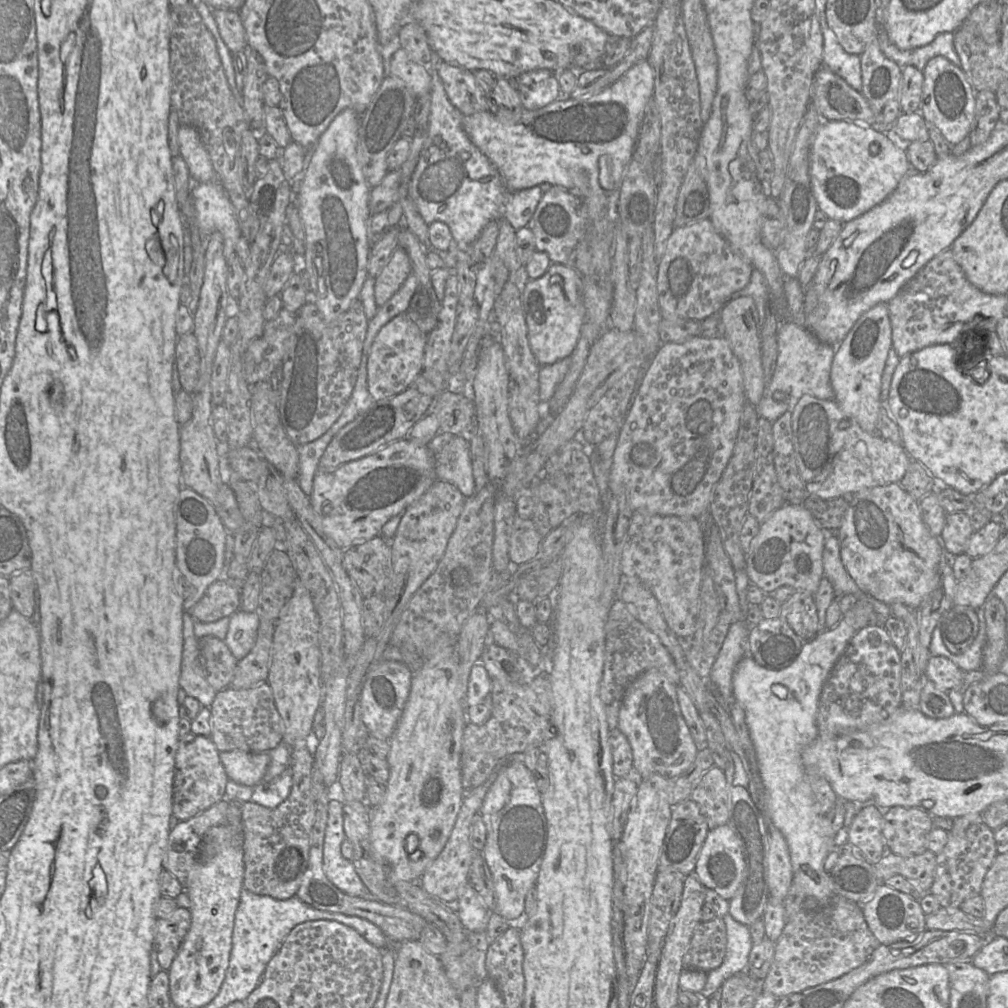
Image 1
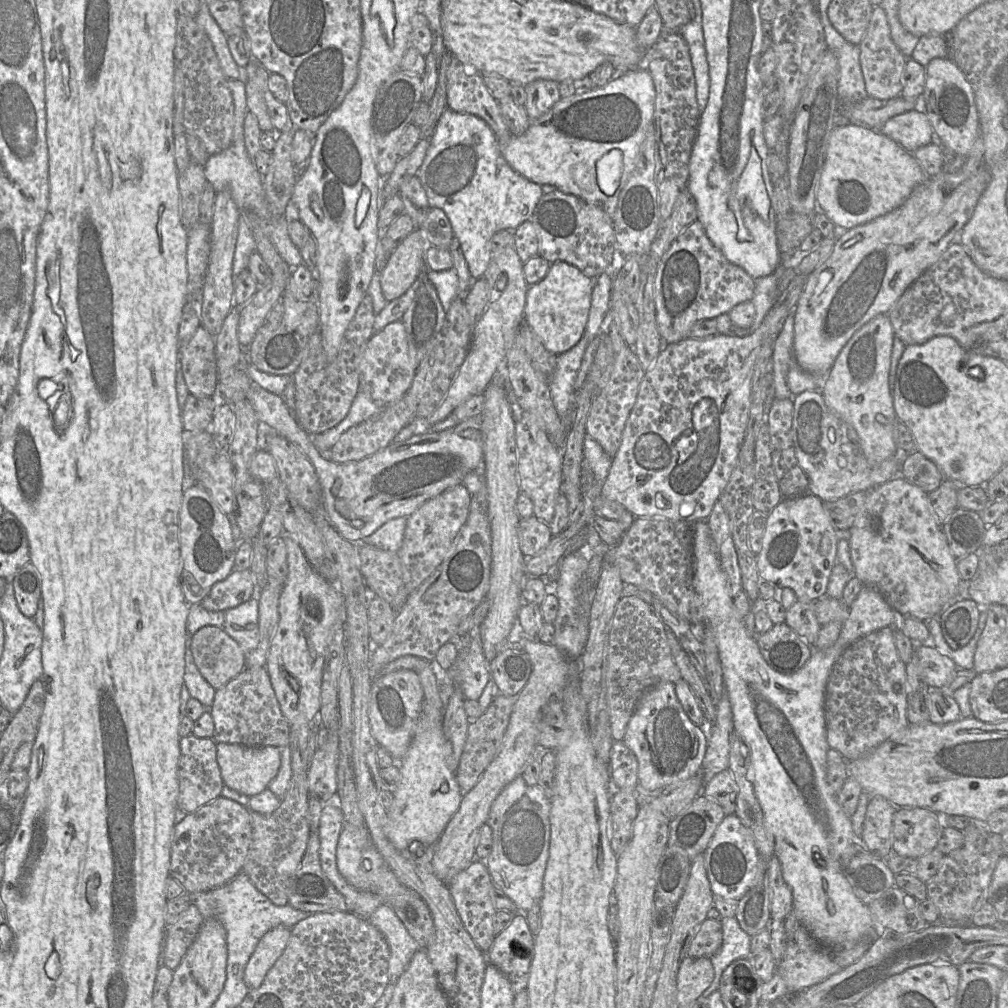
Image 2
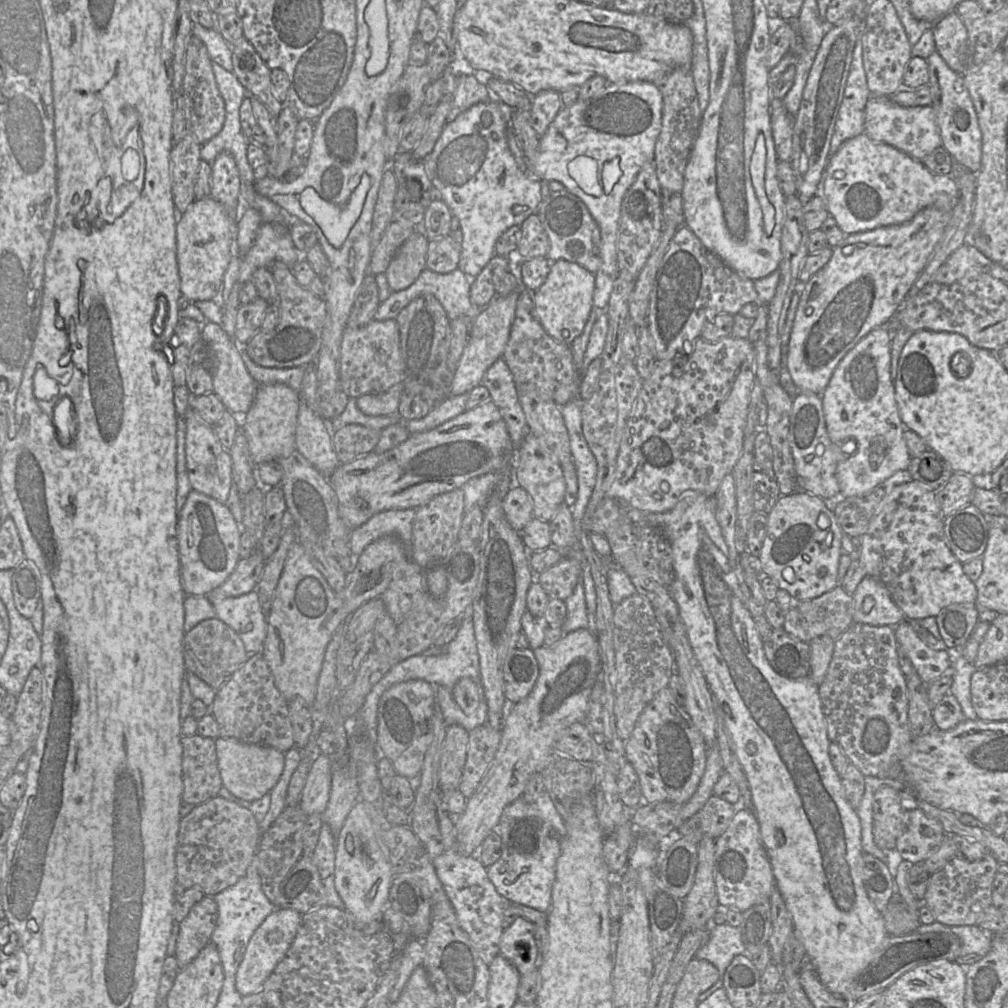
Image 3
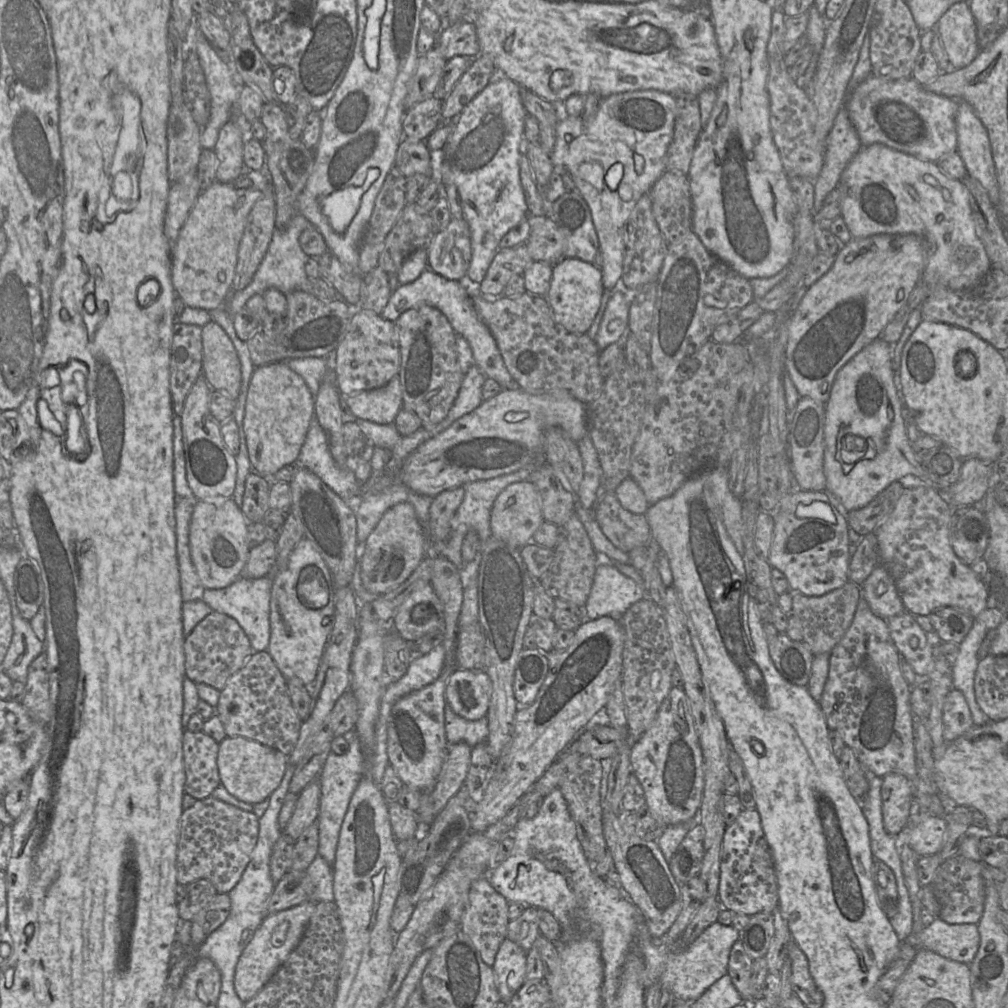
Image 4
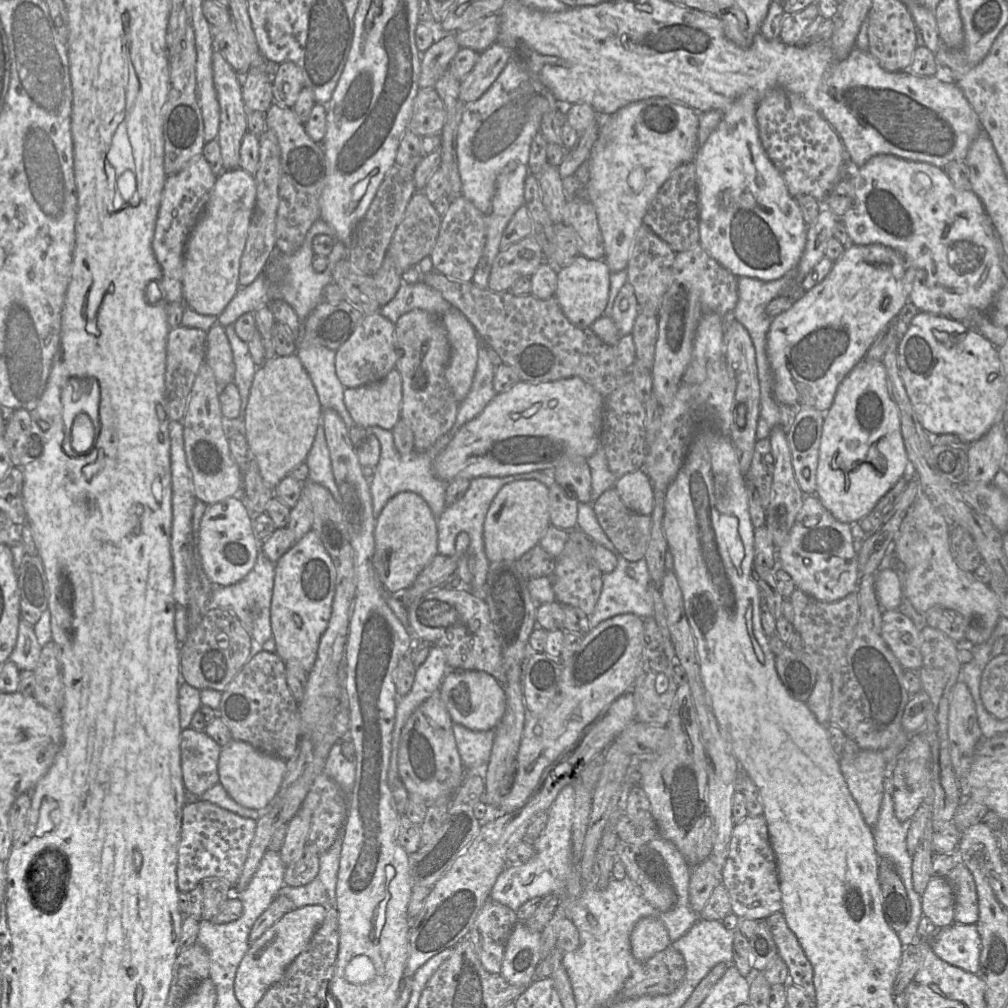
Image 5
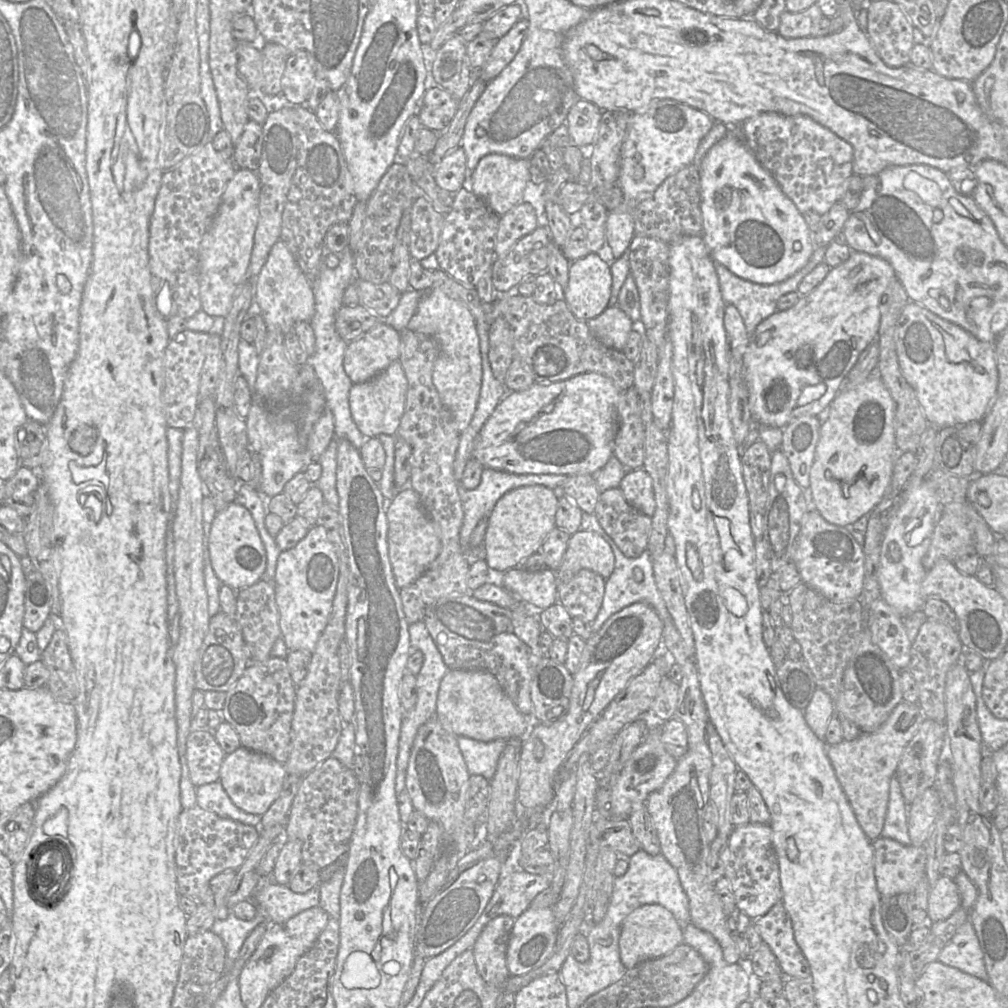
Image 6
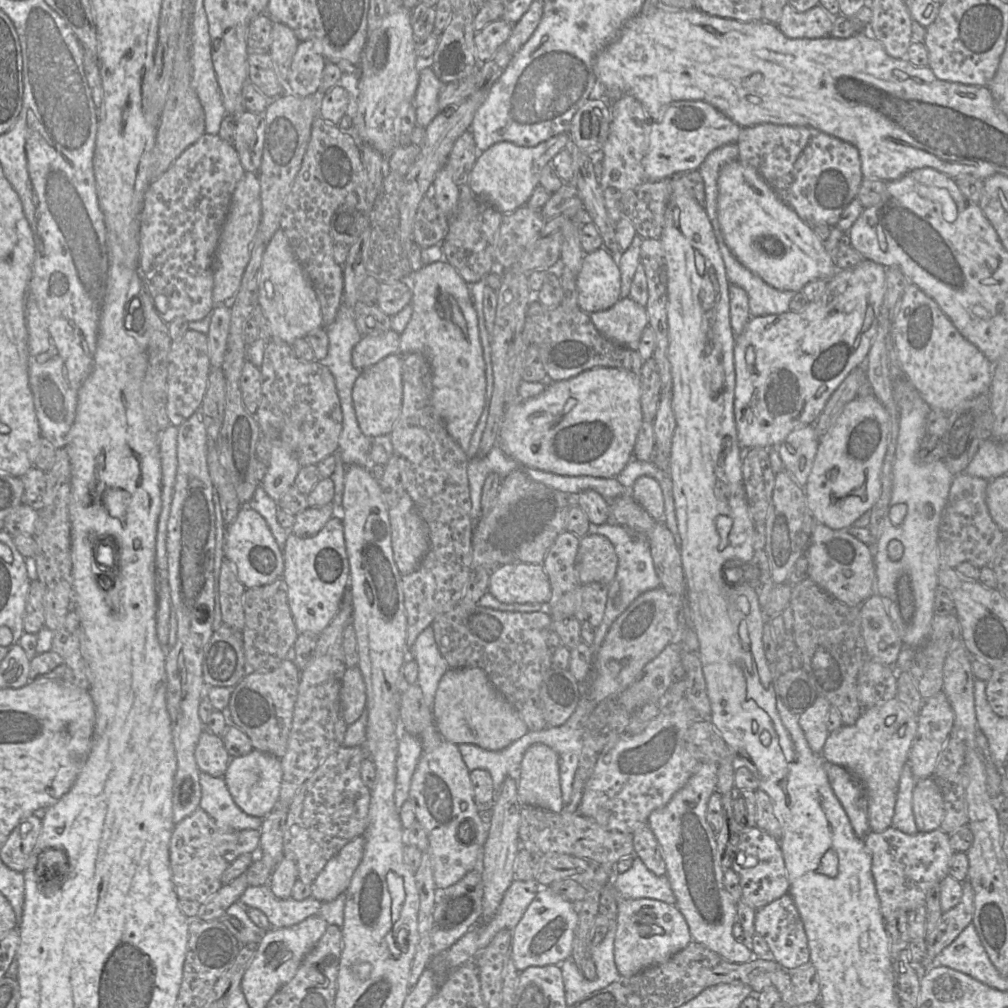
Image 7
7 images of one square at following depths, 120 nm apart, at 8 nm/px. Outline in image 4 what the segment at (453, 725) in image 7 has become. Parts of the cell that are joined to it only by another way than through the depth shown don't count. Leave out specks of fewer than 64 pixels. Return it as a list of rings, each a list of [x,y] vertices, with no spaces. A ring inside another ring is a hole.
[[[456,669],[448,678],[446,703],[459,716],[478,720],[487,715],[492,682],[485,671]]]

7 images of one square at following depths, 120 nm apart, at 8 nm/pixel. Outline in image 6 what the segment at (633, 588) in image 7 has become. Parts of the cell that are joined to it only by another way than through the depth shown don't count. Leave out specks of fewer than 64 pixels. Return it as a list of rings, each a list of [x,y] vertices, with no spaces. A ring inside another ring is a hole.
[[[585,512],[582,513],[580,530],[591,531],[599,534],[610,545],[615,556],[615,568],[610,577],[606,579],[605,592],[602,605],[595,620],[591,623],[591,629],[593,633],[599,631],[600,628],[603,626],[603,624],[612,615],[619,612],[623,608],[637,602],[642,602],[649,605],[657,613],[657,615],[659,616],[660,620],[663,623],[673,623],[674,625],[672,617],[669,614],[666,608],[666,604],[656,585],[653,566],[652,566],[653,557],[647,551],[647,549],[638,558],[626,557],[617,547],[615,542],[607,535],[607,533],[601,527],[594,513],[593,514],[588,514]],[[635,568],[639,568],[643,572],[644,577],[641,582],[637,582],[634,579],[633,571]]]

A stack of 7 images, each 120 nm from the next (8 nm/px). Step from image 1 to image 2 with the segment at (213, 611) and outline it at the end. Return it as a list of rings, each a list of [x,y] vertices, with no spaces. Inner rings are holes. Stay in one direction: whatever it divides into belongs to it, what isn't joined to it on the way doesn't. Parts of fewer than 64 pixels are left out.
[[[233,569],[224,580],[212,586],[199,604],[208,611],[226,611],[257,597],[259,592],[260,587],[250,569]]]

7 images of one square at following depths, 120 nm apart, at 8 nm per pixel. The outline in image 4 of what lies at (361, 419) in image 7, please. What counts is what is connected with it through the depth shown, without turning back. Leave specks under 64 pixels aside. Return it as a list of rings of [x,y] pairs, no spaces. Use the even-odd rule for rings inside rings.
[[[399,374],[385,386],[352,394],[346,399],[352,414],[357,418],[377,424],[394,423],[403,407]]]

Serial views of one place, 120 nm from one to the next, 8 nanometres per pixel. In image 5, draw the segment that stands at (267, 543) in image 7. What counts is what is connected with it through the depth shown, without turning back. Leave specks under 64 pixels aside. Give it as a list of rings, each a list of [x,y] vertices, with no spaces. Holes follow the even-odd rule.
[[[237,497],[209,504],[202,516],[198,536],[198,553],[202,569],[213,586],[229,586],[242,580],[257,559],[253,521]]]

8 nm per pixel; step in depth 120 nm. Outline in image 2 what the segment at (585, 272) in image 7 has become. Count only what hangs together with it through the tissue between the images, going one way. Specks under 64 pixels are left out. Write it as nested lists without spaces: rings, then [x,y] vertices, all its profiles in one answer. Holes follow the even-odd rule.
[[[563,261],[550,265],[546,276],[528,286],[524,321],[532,328],[544,347],[558,355],[571,349],[583,337],[588,320],[594,279]]]

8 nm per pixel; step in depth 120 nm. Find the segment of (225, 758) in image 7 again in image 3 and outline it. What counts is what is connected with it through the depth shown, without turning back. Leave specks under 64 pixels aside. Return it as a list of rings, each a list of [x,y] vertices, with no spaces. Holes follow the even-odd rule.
[[[198,733],[183,735],[182,800],[191,805],[201,804],[218,796],[222,781],[217,764],[215,740]]]

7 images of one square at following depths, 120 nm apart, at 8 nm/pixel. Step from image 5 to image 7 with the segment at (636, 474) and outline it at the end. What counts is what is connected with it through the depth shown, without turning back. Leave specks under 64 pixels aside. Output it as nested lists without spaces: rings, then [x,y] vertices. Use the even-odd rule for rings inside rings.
[[[639,477],[630,489],[630,495],[652,518],[664,522],[664,498],[657,480]]]

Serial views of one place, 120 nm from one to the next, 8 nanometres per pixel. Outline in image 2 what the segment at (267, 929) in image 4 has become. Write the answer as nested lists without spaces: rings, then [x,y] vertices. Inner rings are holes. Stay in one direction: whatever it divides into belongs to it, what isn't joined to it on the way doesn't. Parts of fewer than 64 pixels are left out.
[[[279,925],[261,937],[244,969],[243,979],[249,989],[256,989],[262,984],[269,970],[285,950],[291,929]]]

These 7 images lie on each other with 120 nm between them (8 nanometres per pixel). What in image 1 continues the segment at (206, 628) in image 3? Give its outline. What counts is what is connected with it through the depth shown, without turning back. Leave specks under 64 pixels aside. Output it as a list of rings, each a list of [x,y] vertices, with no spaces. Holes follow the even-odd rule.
[[[204,636],[198,639],[198,654],[204,676],[210,685],[217,692],[229,687],[238,660],[226,642],[214,636]]]

